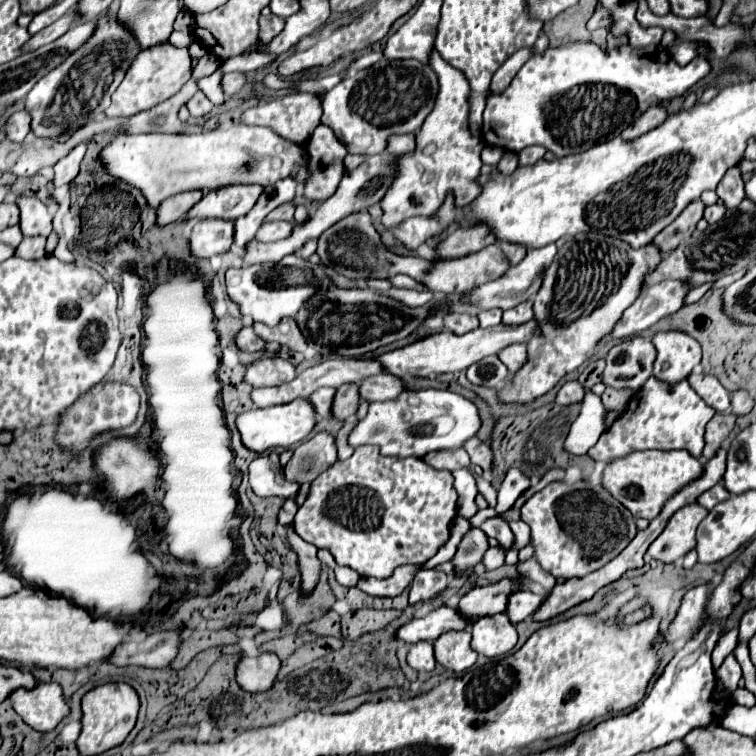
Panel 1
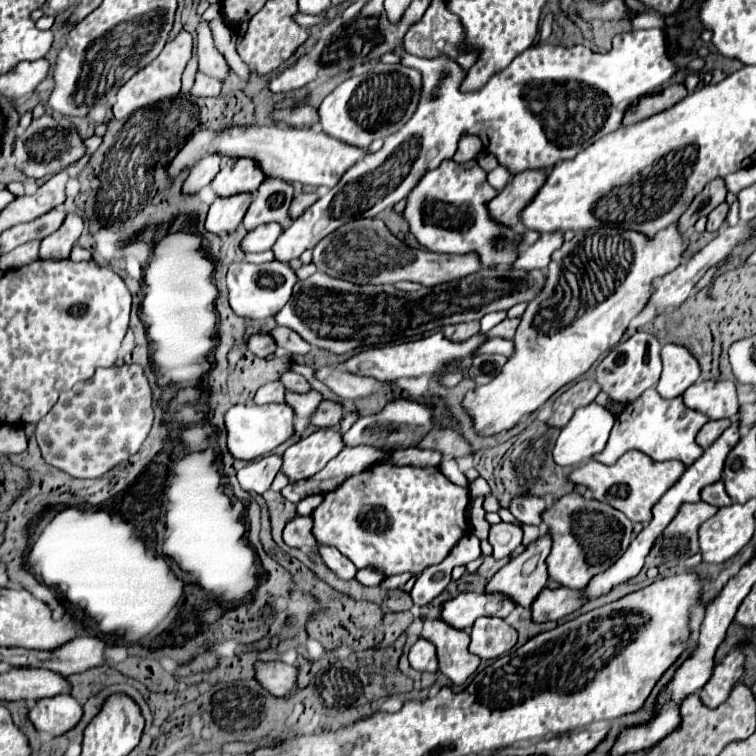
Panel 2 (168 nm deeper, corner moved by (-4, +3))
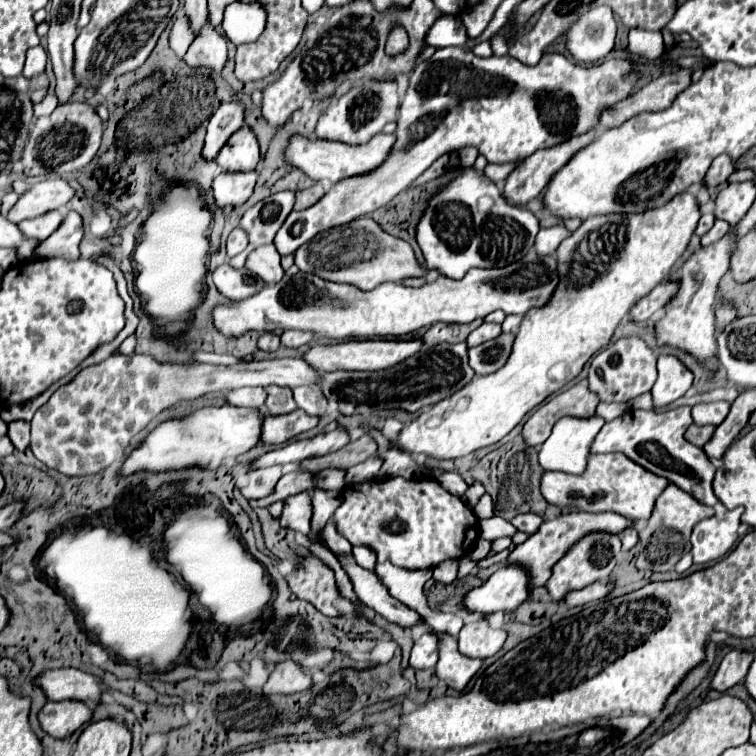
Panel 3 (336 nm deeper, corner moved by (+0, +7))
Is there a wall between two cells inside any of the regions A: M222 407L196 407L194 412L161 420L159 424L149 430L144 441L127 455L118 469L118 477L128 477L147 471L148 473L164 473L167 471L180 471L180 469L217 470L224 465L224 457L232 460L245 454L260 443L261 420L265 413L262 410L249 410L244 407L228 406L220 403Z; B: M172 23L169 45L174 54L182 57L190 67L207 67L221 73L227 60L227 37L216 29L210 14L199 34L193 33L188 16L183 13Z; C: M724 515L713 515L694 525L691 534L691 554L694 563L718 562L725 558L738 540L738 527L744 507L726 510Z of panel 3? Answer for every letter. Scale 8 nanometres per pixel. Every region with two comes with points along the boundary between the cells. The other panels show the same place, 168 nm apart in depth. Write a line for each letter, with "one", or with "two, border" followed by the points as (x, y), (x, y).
A: one
B: two, border (197, 34), (189, 46), (182, 57)
C: one

